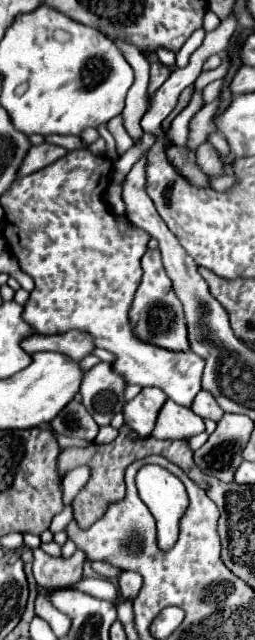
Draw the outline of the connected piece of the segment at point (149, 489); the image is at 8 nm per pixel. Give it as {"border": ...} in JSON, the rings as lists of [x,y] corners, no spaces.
{"border":[[[144,465],[138,471],[138,475],[136,475],[136,485],[138,485],[138,491],[140,491],[140,499],[148,505],[150,513],[156,519],[156,525],[158,525],[158,547],[162,551],[168,551],[178,539],[178,521],[180,521],[180,517],[184,515],[184,511],[188,507],[186,489],[184,489],[182,481],[176,475],[172,475],[170,471],[162,469],[158,465]]]}

